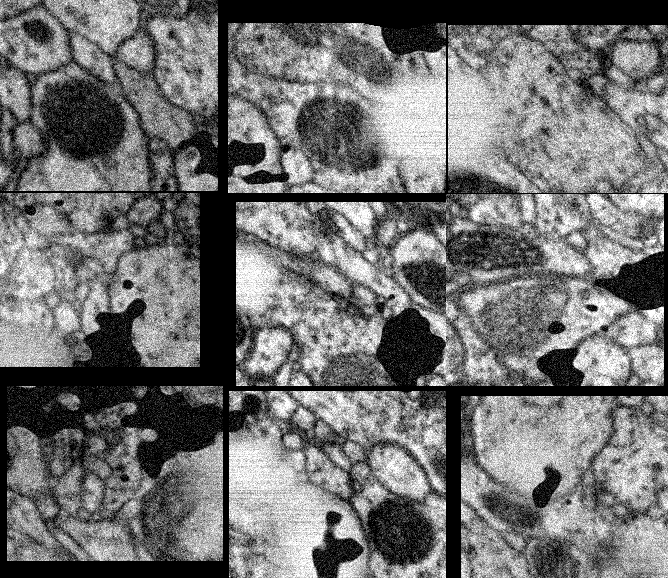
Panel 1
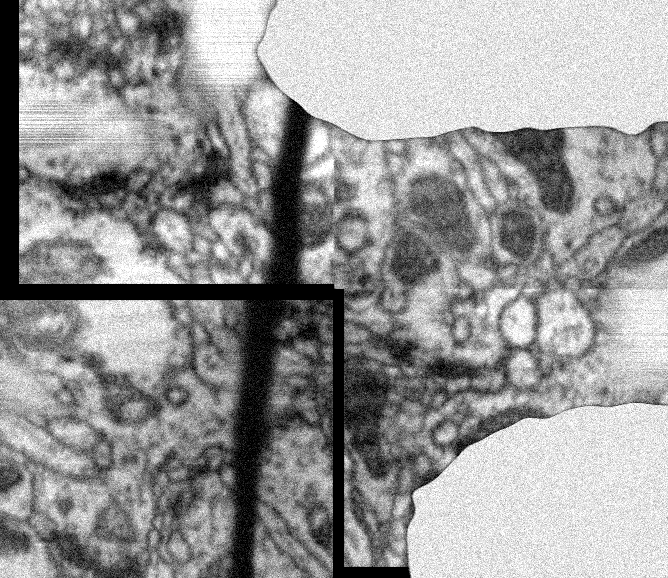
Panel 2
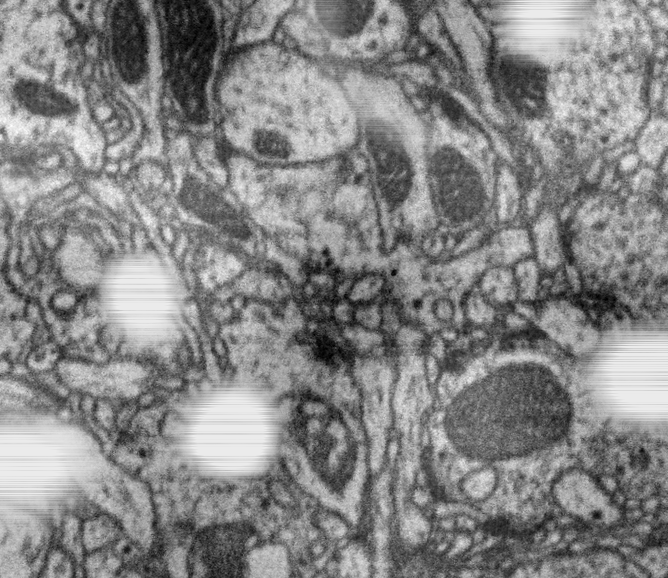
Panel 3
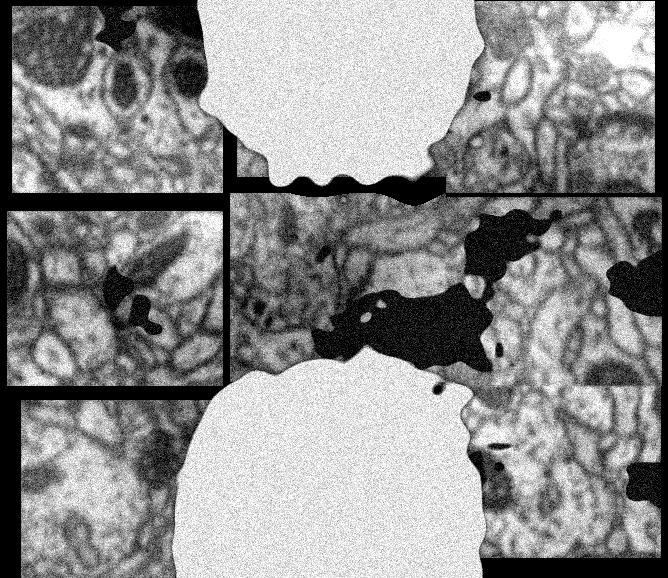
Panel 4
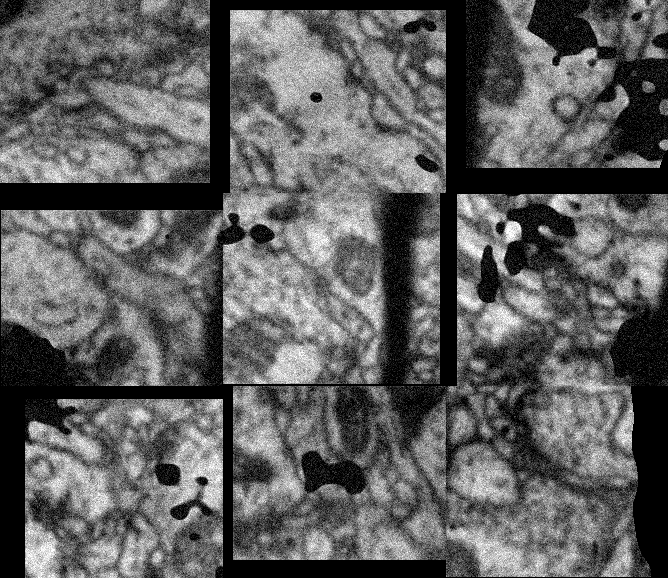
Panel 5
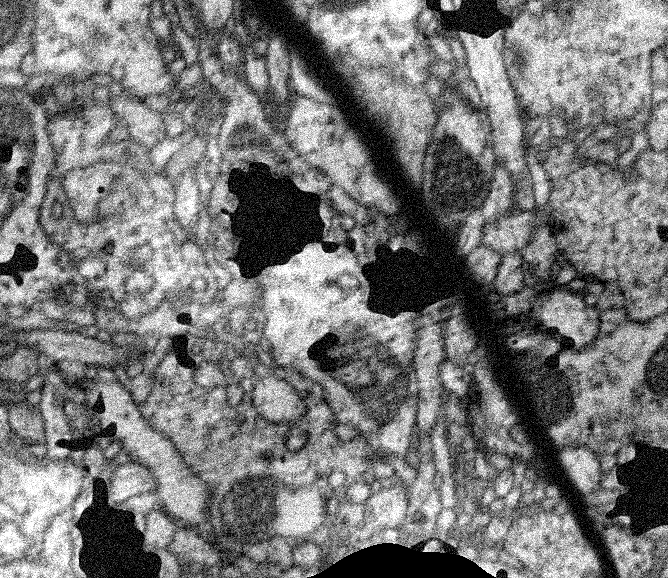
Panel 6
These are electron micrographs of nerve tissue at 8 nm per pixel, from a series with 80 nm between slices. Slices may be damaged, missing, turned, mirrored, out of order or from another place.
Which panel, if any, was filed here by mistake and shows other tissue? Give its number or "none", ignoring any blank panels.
1

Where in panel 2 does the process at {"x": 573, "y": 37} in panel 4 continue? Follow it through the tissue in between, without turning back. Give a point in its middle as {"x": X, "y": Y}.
{"x": 212, "y": 366}

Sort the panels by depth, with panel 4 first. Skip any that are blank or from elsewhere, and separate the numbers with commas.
4, 2, 5, 3, 6

